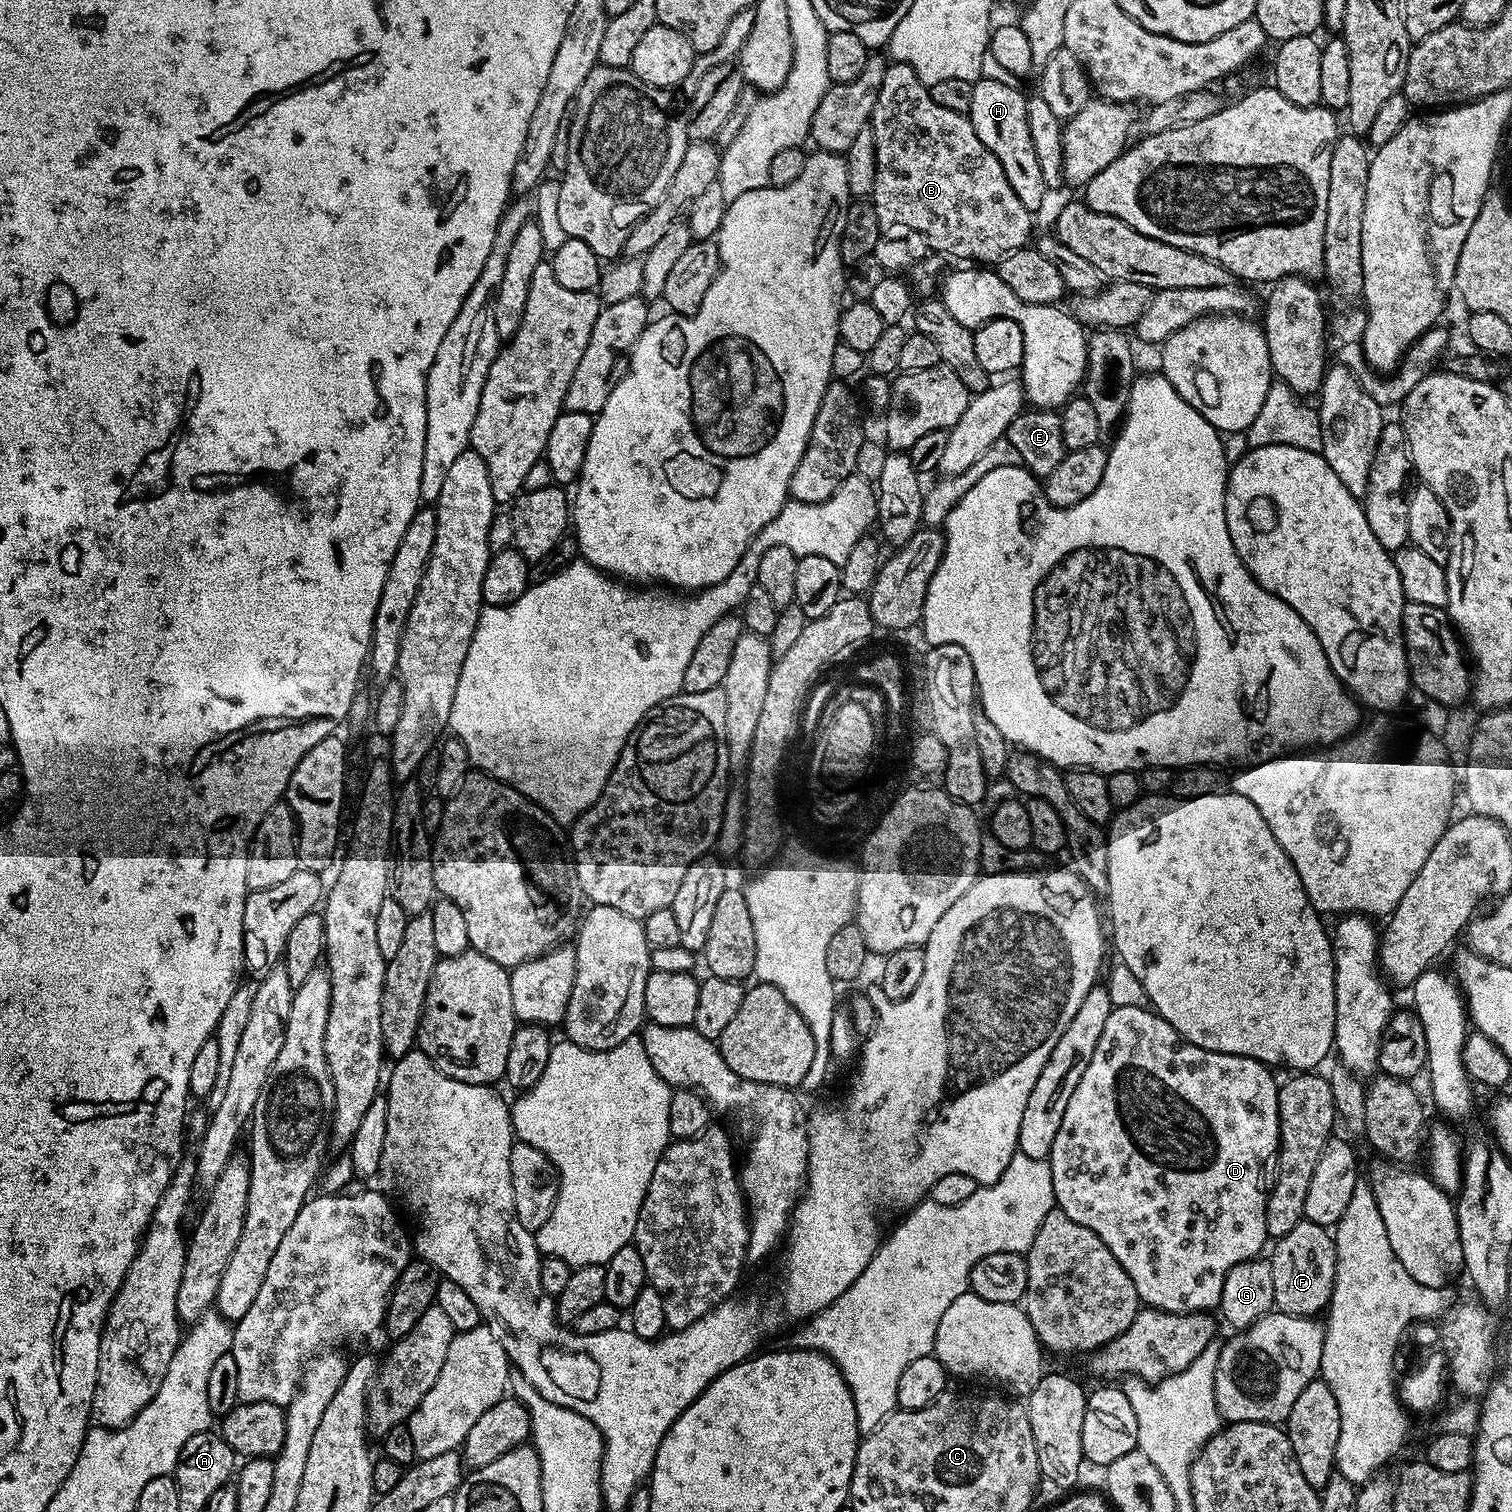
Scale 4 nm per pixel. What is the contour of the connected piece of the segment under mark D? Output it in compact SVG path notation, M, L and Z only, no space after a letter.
M1113 1007L1110 1018L1106 1018L1106 1027L1102 1029L1102 1038L1098 1038L1098 1046L1094 1046L1090 1066L1086 1066L1085 1072L1082 1073L1082 1082L1078 1082L1078 1086L1074 1086L1074 1095L1070 1097L1070 1103L1066 1106L1062 1126L1058 1126L1058 1135L1054 1138L1054 1146L1052 1152L1048 1155L1047 1161L1048 1165L1052 1167L1056 1208L1064 1212L1066 1218L1074 1218L1074 1222L1078 1222L1078 1226L1086 1226L1086 1230L1094 1230L1094 1234L1098 1234L1098 1238L1102 1238L1102 1242L1106 1242L1110 1254L1114 1254L1114 1258L1118 1258L1118 1262L1122 1262L1122 1270L1126 1270L1126 1274L1130 1274L1130 1282L1134 1282L1134 1290L1138 1290L1141 1305L1157 1308L1163 1312L1202 1312L1219 1309L1220 1299L1222 1298L1222 1282L1226 1282L1226 1274L1230 1274L1230 1270L1242 1262L1257 1259L1263 1253L1260 1251L1263 1250L1264 1243L1269 1243L1270 1237L1266 1230L1266 1202L1268 1201L1270 1185L1276 1174L1276 1154L1280 1150L1280 1119L1278 1118L1278 1094L1280 1090L1278 1080L1272 1077L1272 1072L1273 1069L1260 1060L1235 1056L1234 1054L1211 1052L1205 1048L1189 1044L1183 1036L1176 1033L1174 1026L1170 1026L1170 1022L1166 1022L1160 1017L1160 1013L1151 1007Z

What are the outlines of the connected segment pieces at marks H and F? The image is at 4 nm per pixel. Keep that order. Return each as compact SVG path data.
M981 78L974 83L974 102L970 102L967 117L972 121L978 138L982 138L982 146L986 146L986 150L990 150L990 154L1002 162L1006 182L1010 182L1010 190L1018 194L1018 202L1022 202L1028 212L1036 214L1044 204L1044 195L1049 195L1050 189L1042 178L1042 169L1038 167L1038 154L1034 154L1028 102L1025 93L1020 91L1017 86L1006 86L1006 82Z
M1300 1220L1290 1234L1275 1241L1276 1249L1270 1253L1274 1270L1274 1308L1288 1316L1316 1318L1332 1303L1332 1291L1336 1281L1336 1242L1333 1233L1309 1220Z

